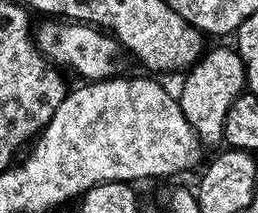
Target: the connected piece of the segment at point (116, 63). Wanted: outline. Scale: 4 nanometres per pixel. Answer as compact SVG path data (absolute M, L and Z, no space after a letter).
M44 19L34 35L34 44L53 66L77 73L85 82L106 81L121 76L125 54L115 37L93 26L73 23L67 19Z

